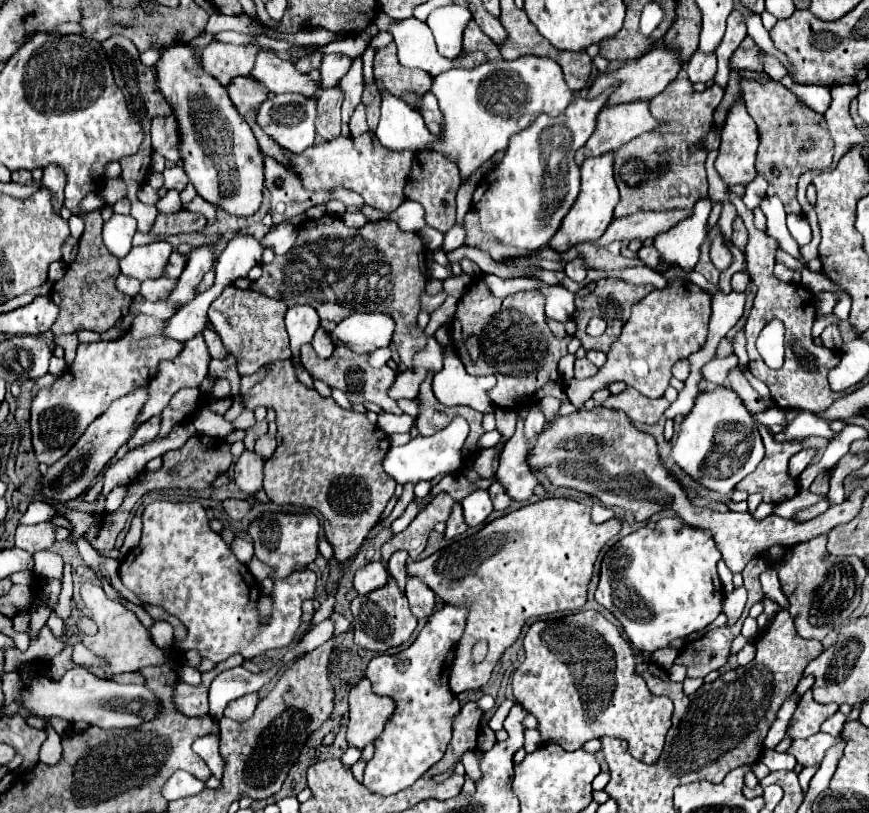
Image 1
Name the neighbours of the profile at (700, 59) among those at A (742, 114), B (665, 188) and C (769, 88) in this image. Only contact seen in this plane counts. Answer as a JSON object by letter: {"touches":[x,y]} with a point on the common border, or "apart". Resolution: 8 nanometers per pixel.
{"A":"apart","B":{"touches":[688,76]},"C":"apart"}

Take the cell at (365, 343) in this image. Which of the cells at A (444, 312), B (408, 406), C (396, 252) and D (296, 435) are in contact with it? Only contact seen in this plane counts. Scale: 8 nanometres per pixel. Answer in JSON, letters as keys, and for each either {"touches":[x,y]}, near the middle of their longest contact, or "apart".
{"A":"apart","B":"apart","C":{"touches":[368,311]},"D":"apart"}

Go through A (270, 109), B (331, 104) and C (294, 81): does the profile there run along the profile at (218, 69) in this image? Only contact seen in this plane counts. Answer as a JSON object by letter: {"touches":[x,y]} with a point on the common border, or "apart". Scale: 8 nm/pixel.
{"A":"apart","B":"apart","C":{"touches":[255,60]}}

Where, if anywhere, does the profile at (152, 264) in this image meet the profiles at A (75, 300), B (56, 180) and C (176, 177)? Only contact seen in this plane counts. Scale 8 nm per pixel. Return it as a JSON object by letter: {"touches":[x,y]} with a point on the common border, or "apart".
{"A":{"touches":[119,266]},"B":"apart","C":"apart"}

